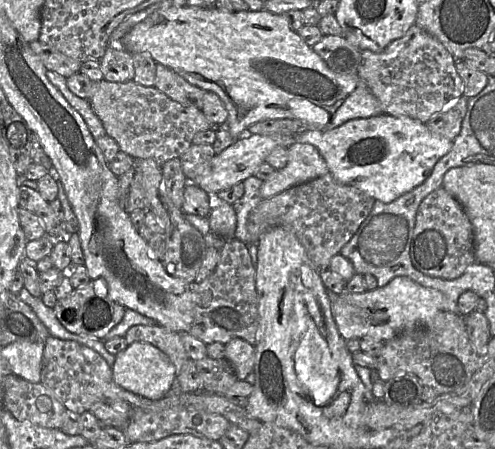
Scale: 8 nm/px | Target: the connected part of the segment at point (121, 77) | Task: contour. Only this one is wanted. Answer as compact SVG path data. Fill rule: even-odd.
M109 45L99 61L104 79L120 83L134 80L133 54L123 49L122 46Z

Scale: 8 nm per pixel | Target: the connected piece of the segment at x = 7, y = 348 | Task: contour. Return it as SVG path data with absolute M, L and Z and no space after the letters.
M17 341L5 345L1 355L6 359L12 374L31 383L41 382L44 343Z

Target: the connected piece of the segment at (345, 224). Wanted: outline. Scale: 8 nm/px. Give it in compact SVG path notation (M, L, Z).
M331 173L293 186L269 199L261 200L248 219L250 244L257 244L261 236L273 227L291 230L303 245L314 268L320 273L329 268L331 258L351 240L360 225L369 215L375 199L354 186L339 183Z

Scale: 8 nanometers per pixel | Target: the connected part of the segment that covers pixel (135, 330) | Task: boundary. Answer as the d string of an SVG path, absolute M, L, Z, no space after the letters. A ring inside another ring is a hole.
M135 325L128 329L124 339L126 343L150 343L165 353L174 364L176 375L180 374L183 364L189 359L183 345L182 334L155 325Z

